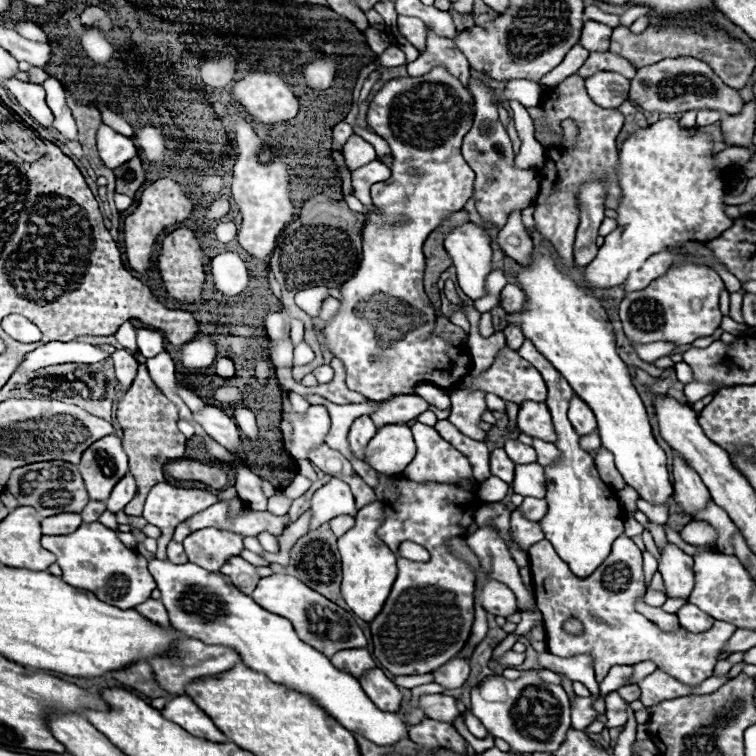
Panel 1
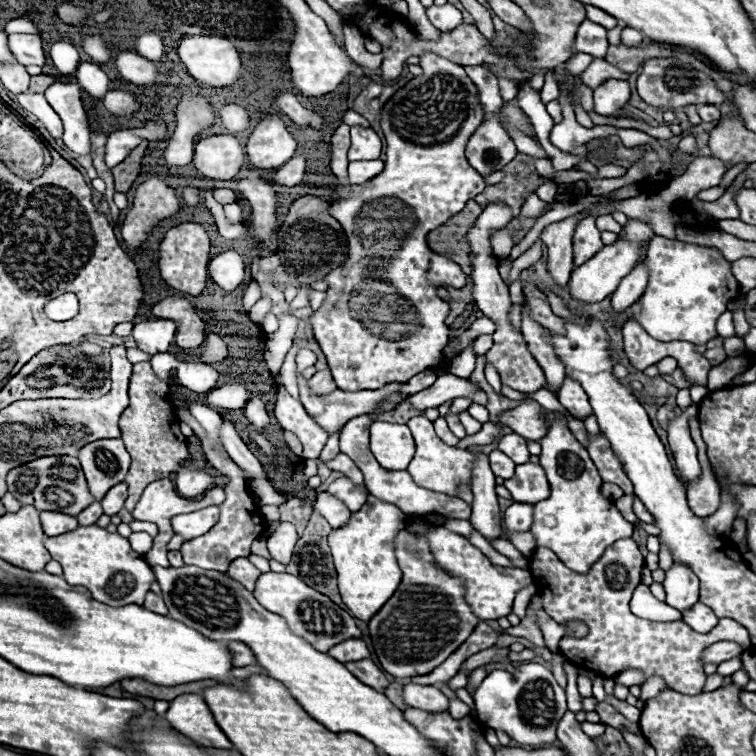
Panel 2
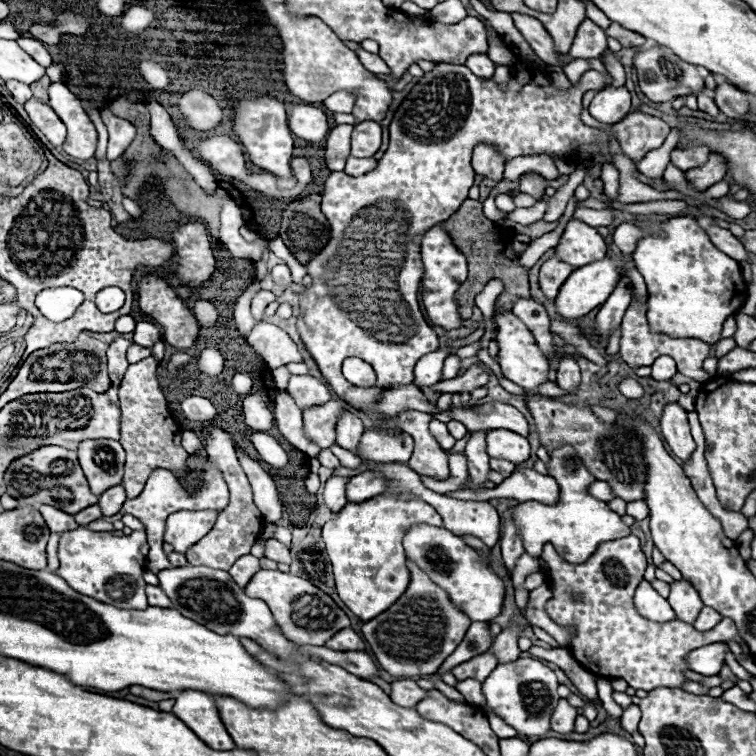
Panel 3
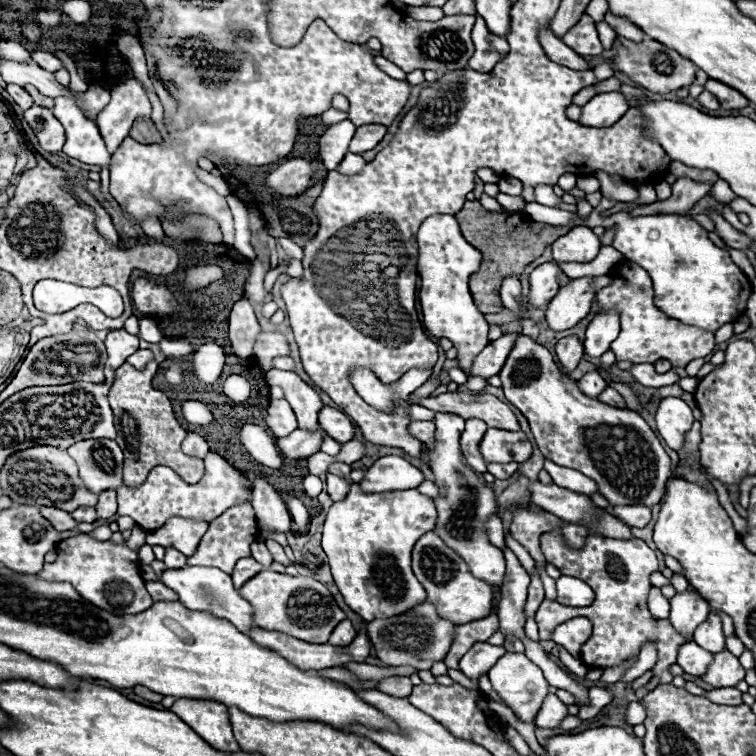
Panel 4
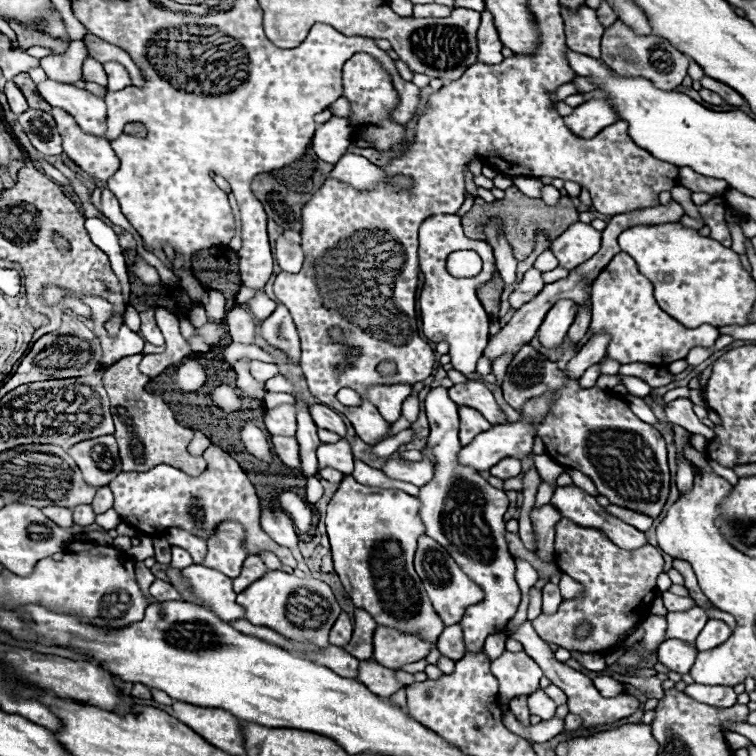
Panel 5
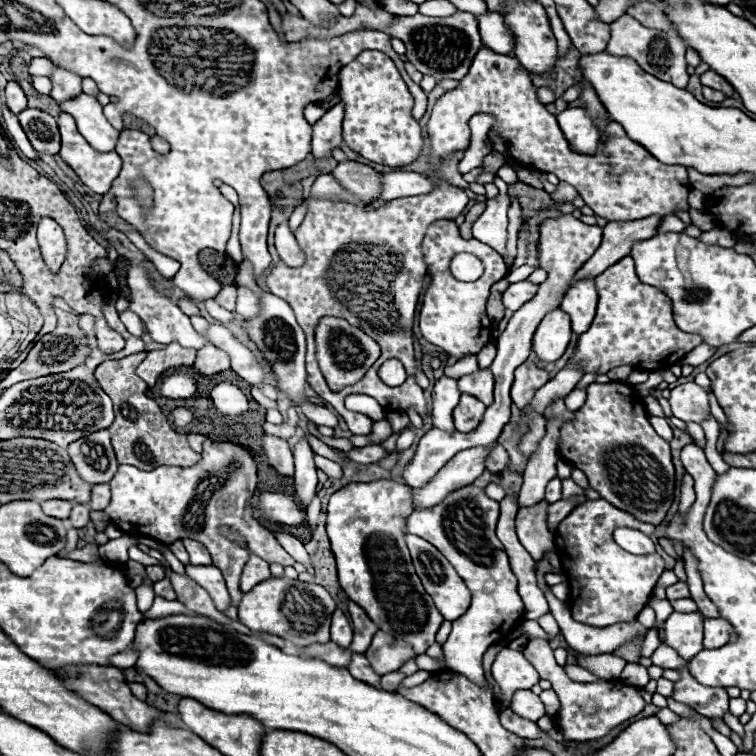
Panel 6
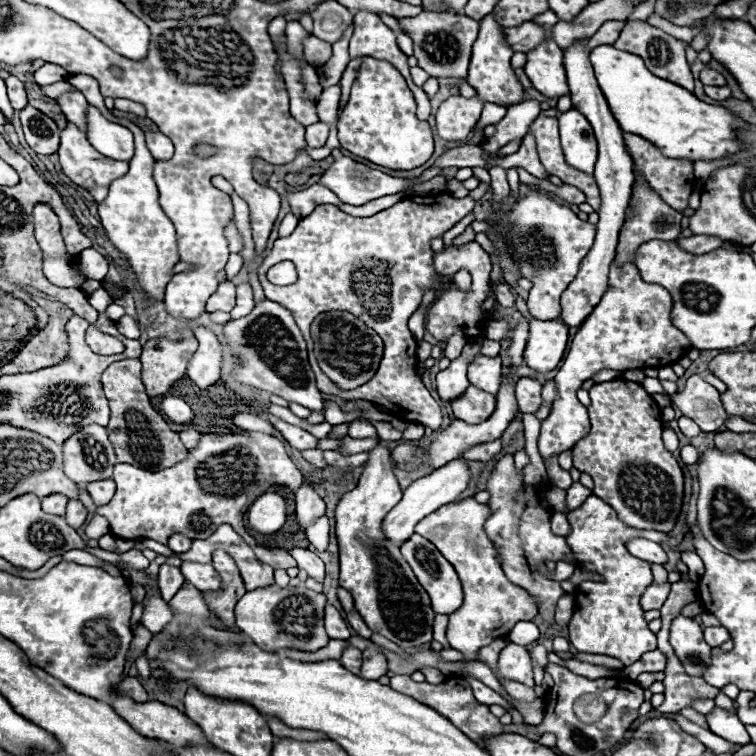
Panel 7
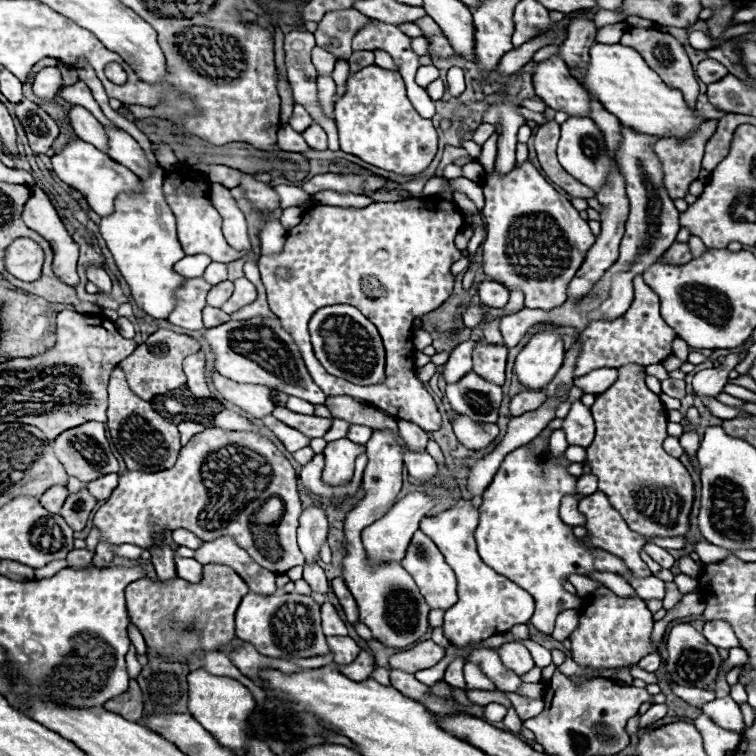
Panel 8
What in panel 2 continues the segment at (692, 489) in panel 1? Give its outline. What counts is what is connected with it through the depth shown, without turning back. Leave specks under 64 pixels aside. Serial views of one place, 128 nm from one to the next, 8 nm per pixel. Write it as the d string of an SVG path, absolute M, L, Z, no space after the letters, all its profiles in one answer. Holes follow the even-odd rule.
M676 416L668 422L668 444L680 478L684 482L696 480L700 474L700 464L696 458L696 446L690 438L686 416Z

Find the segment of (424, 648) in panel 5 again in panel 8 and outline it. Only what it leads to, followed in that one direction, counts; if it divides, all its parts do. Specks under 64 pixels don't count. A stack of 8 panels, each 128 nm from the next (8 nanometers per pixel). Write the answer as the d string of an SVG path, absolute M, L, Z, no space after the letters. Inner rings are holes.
M360 652L358 658L346 666L336 666L344 676L348 676L350 680L368 680L372 670L376 668L374 664L374 658L368 654L368 652Z

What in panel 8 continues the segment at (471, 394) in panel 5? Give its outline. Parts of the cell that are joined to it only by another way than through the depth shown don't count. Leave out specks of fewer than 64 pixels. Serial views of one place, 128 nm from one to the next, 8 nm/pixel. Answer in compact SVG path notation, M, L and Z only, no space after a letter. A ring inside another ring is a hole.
M480 340L474 346L474 372L480 374L482 378L494 382L494 384L504 384L504 368L506 368L506 346L494 346L484 340Z

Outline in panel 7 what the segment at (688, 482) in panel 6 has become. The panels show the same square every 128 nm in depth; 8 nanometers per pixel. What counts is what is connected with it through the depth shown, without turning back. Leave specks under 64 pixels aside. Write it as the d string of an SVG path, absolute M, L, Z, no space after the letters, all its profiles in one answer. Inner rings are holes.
M684 551L681 553L681 560L690 568L688 576L690 576L694 582L698 582L700 576L702 576L705 571L701 558L695 552Z

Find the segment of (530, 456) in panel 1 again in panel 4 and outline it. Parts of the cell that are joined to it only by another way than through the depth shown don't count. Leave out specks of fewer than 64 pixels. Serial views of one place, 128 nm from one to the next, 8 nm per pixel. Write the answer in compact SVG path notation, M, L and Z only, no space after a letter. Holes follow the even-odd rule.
M488 428L480 442L480 454L484 462L526 462L532 454L532 444L522 438L522 432Z

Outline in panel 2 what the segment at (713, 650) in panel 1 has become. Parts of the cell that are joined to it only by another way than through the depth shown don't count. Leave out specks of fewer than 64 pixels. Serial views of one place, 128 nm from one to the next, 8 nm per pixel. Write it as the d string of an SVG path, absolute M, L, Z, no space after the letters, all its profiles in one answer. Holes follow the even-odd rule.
M624 538L624 540L618 540L612 546L608 546L606 552L602 554L602 558L598 562L594 562L594 566L586 574L578 574L578 572L572 572L570 568L566 568L556 558L556 554L548 548L536 548L530 558L530 572L534 576L534 584L538 584L538 594L544 598L546 614L562 626L568 622L584 622L588 626L586 636L582 636L582 638L564 636L560 640L560 654L564 658L568 658L572 664L576 664L580 668L588 668L596 674L602 674L604 678L614 678L624 670L640 670L644 674L644 680L658 676L676 692L700 694L704 688L704 682L706 682L706 674L704 674L702 660L700 660L702 650L714 642L720 642L720 640L734 641L745 649L749 649L751 642L748 631L730 618L722 618L714 630L710 630L706 634L698 634L698 632L690 630L690 626L686 626L686 622L682 622L682 620L654 624L650 620L642 620L642 618L634 616L628 608L628 602L632 598L634 588L640 584L642 566L644 566L644 556L640 554L640 550L632 538Z

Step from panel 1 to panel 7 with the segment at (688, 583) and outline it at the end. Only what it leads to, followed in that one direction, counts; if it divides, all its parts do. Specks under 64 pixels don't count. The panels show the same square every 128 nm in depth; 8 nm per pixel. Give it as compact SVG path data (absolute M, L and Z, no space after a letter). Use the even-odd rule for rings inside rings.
M684 616L674 618L670 628L670 644L674 648L674 654L682 662L684 672L688 676L702 678L706 666L710 666L712 646L704 642L698 622L694 622L694 618Z

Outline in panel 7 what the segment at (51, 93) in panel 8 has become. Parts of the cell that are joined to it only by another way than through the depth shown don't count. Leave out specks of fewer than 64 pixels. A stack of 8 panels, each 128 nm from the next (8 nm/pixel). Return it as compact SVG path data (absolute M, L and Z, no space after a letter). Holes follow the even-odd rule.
M44 64L42 68L38 68L34 72L34 78L40 86L48 86L48 84L54 84L54 82L62 82L68 78L66 70L62 66L54 66L54 64Z

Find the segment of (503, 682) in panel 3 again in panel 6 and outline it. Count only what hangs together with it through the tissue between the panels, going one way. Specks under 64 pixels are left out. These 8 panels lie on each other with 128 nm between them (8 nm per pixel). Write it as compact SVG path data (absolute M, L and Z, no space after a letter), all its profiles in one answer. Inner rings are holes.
M504 648L498 652L492 664L492 676L500 684L500 690L504 694L504 706L510 704L510 698L516 690L532 688L534 684L540 682L538 672L524 658L524 654L510 648Z

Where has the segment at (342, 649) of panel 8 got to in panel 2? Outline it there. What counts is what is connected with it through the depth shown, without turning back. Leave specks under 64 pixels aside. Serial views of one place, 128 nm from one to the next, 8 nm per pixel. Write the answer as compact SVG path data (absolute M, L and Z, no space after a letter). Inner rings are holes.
M406 684L402 690L402 698L408 706L420 708L426 712L442 712L448 710L448 698L434 686Z

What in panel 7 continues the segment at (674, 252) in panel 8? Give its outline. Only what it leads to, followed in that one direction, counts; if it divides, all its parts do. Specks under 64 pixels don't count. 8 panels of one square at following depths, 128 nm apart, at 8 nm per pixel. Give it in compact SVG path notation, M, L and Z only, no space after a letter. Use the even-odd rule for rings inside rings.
M690 236L690 238L678 238L678 244L682 246L682 250L690 254L706 254L710 250L720 248L724 242L712 236Z

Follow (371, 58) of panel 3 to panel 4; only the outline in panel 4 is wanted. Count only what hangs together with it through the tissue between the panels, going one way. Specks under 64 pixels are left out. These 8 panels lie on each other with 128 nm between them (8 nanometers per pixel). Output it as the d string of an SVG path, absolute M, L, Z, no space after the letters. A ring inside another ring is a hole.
M376 56L376 64L386 72L386 74L390 74L392 78L398 78L398 80L406 80L406 72L402 72L394 62L390 62L390 60L386 60L384 56Z

